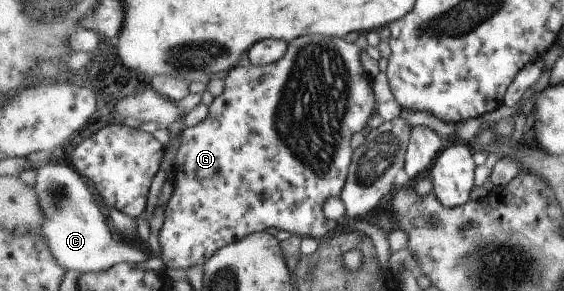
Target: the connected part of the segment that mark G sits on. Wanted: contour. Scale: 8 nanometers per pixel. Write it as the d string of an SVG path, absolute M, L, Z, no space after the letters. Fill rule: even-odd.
M307 35L293 43L289 43L287 57L283 57L278 63L270 65L257 65L250 62L246 66L233 68L225 77L222 94L214 99L208 109L207 116L197 125L187 127L182 131L180 146L174 161L174 173L172 182L174 192L165 207L164 222L158 231L158 241L161 247L161 257L167 267L173 269L191 269L195 265L204 265L219 252L219 249L227 245L245 240L255 231L265 231L269 227L277 230L285 230L302 238L325 237L336 227L335 221L329 221L325 217L325 203L329 197L340 197L343 189L346 189L347 177L350 166L353 164L354 150L351 149L351 139L355 133L368 131L367 123L377 111L377 101L373 93L374 79L363 69L361 59L361 47L357 43L347 43L339 37L319 37L319 35Z

